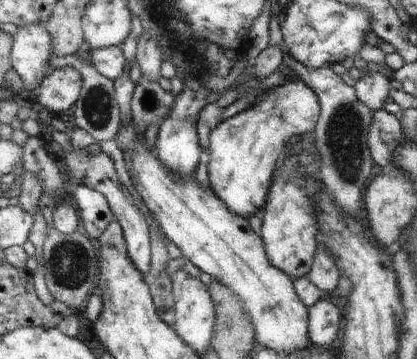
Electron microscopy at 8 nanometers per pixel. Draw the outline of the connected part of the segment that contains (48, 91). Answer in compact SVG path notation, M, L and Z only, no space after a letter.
M62 67L52 71L41 84L37 99L54 114L74 109L83 93L84 79L78 69Z

